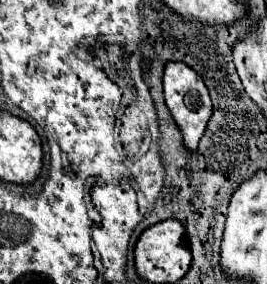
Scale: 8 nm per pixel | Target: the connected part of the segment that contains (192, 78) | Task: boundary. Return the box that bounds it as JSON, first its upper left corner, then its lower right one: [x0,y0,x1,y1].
[163,61,211,149]

